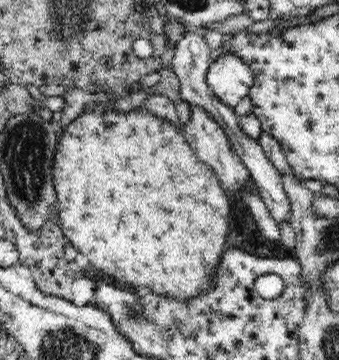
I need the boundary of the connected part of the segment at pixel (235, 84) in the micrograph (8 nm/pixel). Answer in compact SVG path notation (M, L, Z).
M232 53L218 57L208 72L208 84L230 108L238 107L242 99L249 95L252 82L253 77L248 66Z

